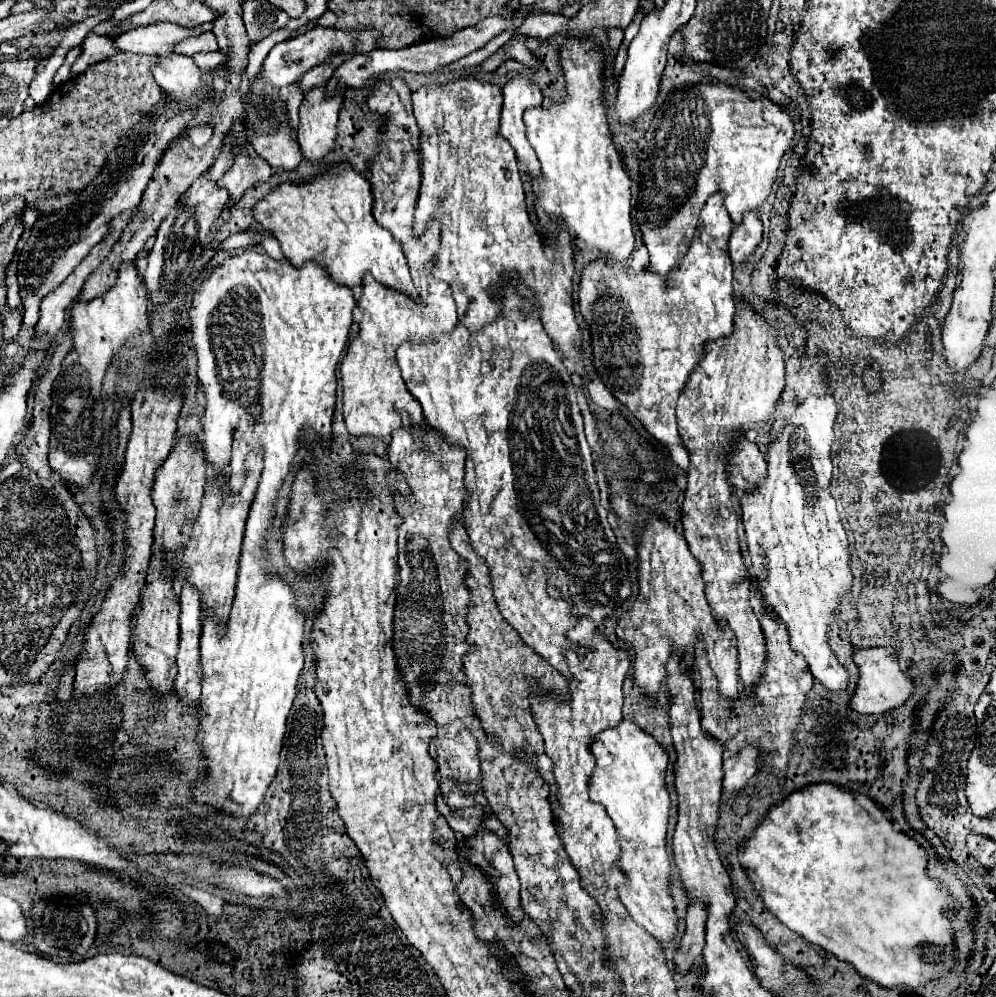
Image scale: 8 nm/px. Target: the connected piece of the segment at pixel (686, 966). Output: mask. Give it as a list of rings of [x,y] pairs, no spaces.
[[[701,902],[689,904],[687,928],[673,956],[673,964],[679,974],[687,974],[691,970],[691,966],[695,964],[705,946],[705,918],[707,918],[707,908]]]

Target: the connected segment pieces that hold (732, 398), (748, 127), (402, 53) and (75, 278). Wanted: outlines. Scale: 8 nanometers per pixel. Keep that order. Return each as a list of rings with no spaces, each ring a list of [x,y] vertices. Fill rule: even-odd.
[[[735,300],[735,318],[733,318],[731,336],[705,344],[703,358],[691,372],[677,400],[679,436],[683,440],[683,446],[689,452],[687,490],[685,490],[685,500],[681,504],[681,512],[685,512],[683,534],[687,538],[687,544],[693,556],[703,564],[705,594],[713,612],[725,618],[729,628],[735,632],[737,650],[739,650],[739,676],[747,692],[757,684],[759,672],[763,672],[767,648],[765,648],[761,624],[757,622],[757,616],[749,604],[751,582],[747,578],[747,568],[741,556],[741,544],[739,544],[739,534],[737,534],[737,512],[733,510],[731,486],[727,480],[725,464],[727,464],[727,452],[731,450],[731,440],[737,432],[743,432],[743,434],[761,432],[761,428],[765,432],[763,418],[769,418],[775,412],[775,404],[785,386],[783,380],[785,380],[785,362],[783,362],[783,350],[779,348],[779,342],[777,342],[777,328],[771,326],[763,316],[759,316],[755,308],[751,308],[745,302]]]
[[[711,80],[707,84],[689,84],[683,90],[675,90],[653,114],[651,126],[645,132],[645,146],[641,154],[641,182],[639,182],[639,204],[637,220],[643,232],[643,242],[651,256],[651,266],[657,274],[665,276],[673,266],[677,266],[687,254],[691,238],[697,228],[697,218],[707,198],[717,190],[725,194],[725,208],[735,224],[729,236],[729,256],[733,264],[747,258],[761,242],[763,224],[757,210],[771,192],[777,176],[781,156],[793,140],[795,128],[787,110],[769,98],[749,98],[743,90],[733,88],[721,80]]]
[[[519,10],[515,12],[515,16],[507,22],[499,22],[499,18],[487,18],[487,22],[479,22],[479,26],[469,26],[467,30],[457,30],[455,34],[447,36],[447,38],[429,38],[423,42],[417,42],[413,46],[407,48],[399,48],[399,50],[371,50],[371,54],[357,54],[349,60],[345,60],[335,74],[331,76],[327,88],[333,94],[337,84],[341,82],[343,88],[363,88],[369,80],[381,78],[387,72],[395,72],[395,70],[407,70],[407,72],[433,72],[445,64],[451,64],[479,48],[483,48],[491,38],[499,36],[503,30],[507,30],[509,26],[521,26],[527,14],[521,14]]]
[[[139,206],[137,208],[133,208],[133,210],[127,210],[127,212],[123,212],[121,216],[117,216],[117,218],[121,218],[121,220],[113,220],[111,222],[111,230],[109,230],[109,234],[107,234],[107,238],[99,244],[99,246],[95,246],[95,250],[91,250],[91,254],[75,268],[75,272],[71,274],[71,276],[67,276],[65,278],[65,282],[61,282],[61,286],[57,286],[51,294],[47,294],[45,298],[43,298],[43,302],[41,302],[41,318],[39,318],[39,322],[37,322],[37,330],[39,332],[43,332],[43,334],[47,334],[47,338],[49,340],[53,340],[57,334],[59,334],[59,328],[63,326],[63,322],[65,322],[65,312],[67,312],[67,308],[69,308],[69,304],[73,304],[75,300],[77,300],[77,296],[79,296],[79,292],[81,292],[81,288],[83,288],[83,284],[85,284],[85,280],[87,280],[87,276],[89,274],[93,274],[95,272],[95,268],[103,262],[103,260],[107,260],[107,256],[109,256],[109,252],[113,250],[113,244],[121,238],[121,234],[123,234],[123,230],[125,230],[125,226],[133,220],[133,216],[137,214],[137,210],[139,210]]]

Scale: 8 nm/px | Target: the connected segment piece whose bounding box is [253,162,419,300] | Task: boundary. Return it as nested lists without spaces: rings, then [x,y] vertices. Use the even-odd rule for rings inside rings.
[[[339,162],[309,182],[283,182],[275,186],[255,204],[253,220],[263,230],[271,230],[285,258],[297,268],[307,260],[315,260],[333,280],[349,288],[359,288],[363,274],[369,270],[377,282],[419,300],[401,244],[389,230],[375,222],[371,206],[373,190],[367,178],[355,172],[351,164]]]

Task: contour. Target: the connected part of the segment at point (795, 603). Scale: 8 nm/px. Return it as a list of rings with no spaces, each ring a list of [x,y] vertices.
[[[823,392],[817,396],[809,396],[803,400],[795,414],[787,420],[785,430],[771,440],[765,450],[767,462],[767,476],[757,482],[747,494],[743,496],[743,526],[747,538],[747,550],[751,558],[751,572],[757,580],[757,590],[763,594],[765,602],[775,610],[775,614],[785,622],[791,648],[799,650],[807,664],[809,672],[829,690],[841,692],[849,682],[847,670],[839,664],[831,648],[827,646],[827,630],[831,620],[837,616],[837,604],[841,596],[851,588],[853,574],[851,574],[851,560],[847,550],[847,534],[843,530],[837,504],[831,498],[829,484],[833,474],[831,464],[831,442],[833,442],[833,422],[837,418],[837,406],[831,392]]]

